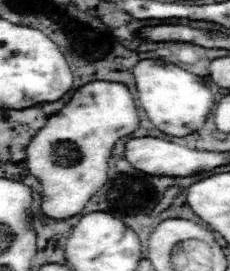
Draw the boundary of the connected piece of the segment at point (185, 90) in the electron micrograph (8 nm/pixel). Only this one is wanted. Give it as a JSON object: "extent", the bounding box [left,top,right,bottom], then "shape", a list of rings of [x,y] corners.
{"extent":[134,60,214,136],"shape":[[[140,60],[134,66],[138,98],[152,124],[168,136],[188,136],[200,130],[214,106],[214,94],[204,78],[164,60]]]}

